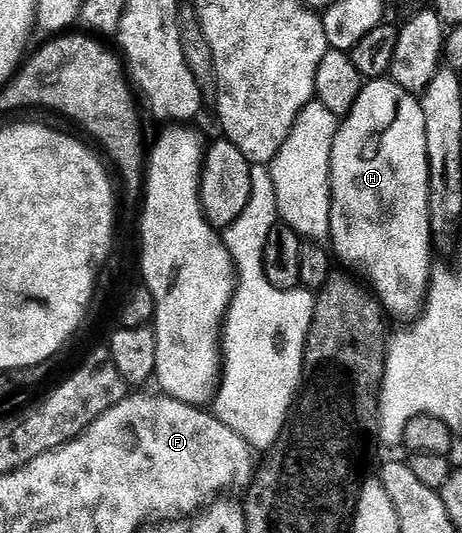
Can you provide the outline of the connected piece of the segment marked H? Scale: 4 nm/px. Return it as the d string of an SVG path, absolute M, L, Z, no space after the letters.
M389 79L367 80L365 84L363 84L362 90L360 91L360 99L356 99L356 107L352 107L350 114L341 118L338 127L338 134L334 140L334 146L332 147L332 167L330 168L330 198L332 199L332 219L330 220L329 244L332 246L333 256L337 258L339 262L342 260L344 264L351 265L351 267L346 267L353 270L355 274L363 273L363 275L358 275L361 275L368 282L369 288L372 290L374 296L382 302L382 308L386 310L387 314L394 316L395 313L398 317L411 316L410 318L413 318L426 304L426 294L430 292L430 270L432 268L432 260L430 261L430 237L432 238L432 230L430 228L430 168L428 167L428 135L426 134L426 124L424 123L422 103L415 94L404 91L404 87L400 87L396 82Z

